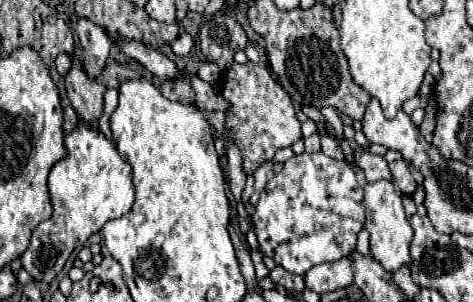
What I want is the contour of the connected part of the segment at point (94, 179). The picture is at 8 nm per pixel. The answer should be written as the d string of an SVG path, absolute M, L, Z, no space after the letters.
M79 122L77 130L65 136L65 148L67 156L57 162L49 174L53 216L33 230L31 244L21 256L21 264L29 276L43 284L51 284L63 270L71 252L81 248L85 240L99 232L107 220L129 214L135 200L129 164L101 132Z

